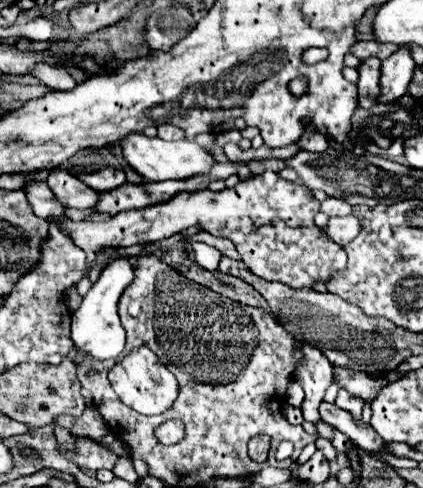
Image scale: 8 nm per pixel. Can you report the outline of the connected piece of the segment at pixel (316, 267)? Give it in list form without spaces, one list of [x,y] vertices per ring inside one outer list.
[[[264,171],[218,193],[212,193],[210,189],[192,193],[182,191],[166,203],[124,211],[106,221],[58,219],[56,223],[86,251],[88,263],[92,263],[96,253],[104,247],[142,245],[196,227],[214,237],[230,239],[246,267],[258,277],[280,281],[294,289],[314,289],[316,283],[328,283],[332,273],[344,271],[346,267],[344,249],[338,243],[332,243],[332,239],[316,227],[314,215],[318,211],[320,201],[308,187],[286,181],[274,171]]]

